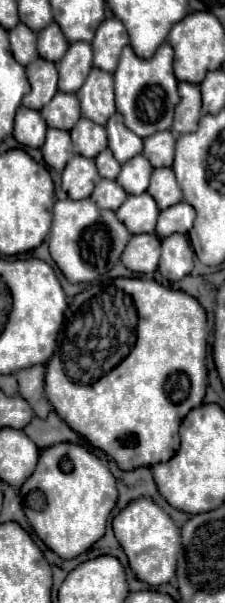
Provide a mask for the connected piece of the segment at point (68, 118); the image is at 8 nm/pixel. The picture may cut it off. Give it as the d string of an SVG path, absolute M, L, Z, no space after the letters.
M58 91L58 97L54 97L54 101L46 105L46 109L40 109L40 113L48 127L70 131L80 119L80 103L76 95Z

